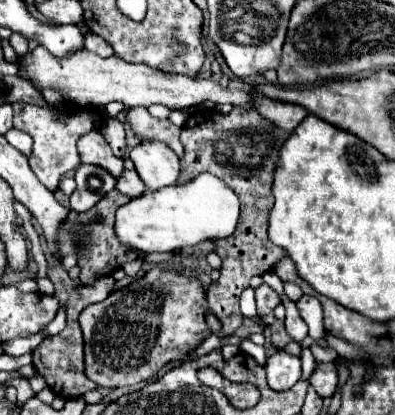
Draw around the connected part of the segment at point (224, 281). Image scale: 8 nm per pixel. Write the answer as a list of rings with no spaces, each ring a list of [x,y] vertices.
[[[239,107],[231,109],[231,113],[227,115],[221,115],[219,111],[189,115],[181,131],[185,155],[181,157],[181,173],[177,183],[187,183],[187,179],[195,177],[197,173],[209,171],[225,181],[241,199],[241,217],[235,233],[227,239],[213,241],[215,253],[223,261],[219,281],[207,289],[209,309],[221,321],[221,331],[217,333],[217,337],[229,337],[239,329],[239,295],[245,287],[249,287],[251,277],[263,275],[285,255],[283,249],[271,245],[267,237],[267,219],[271,211],[273,171],[279,159],[279,149],[283,141],[287,141],[287,137],[287,131],[275,127],[257,111],[247,111]]]

